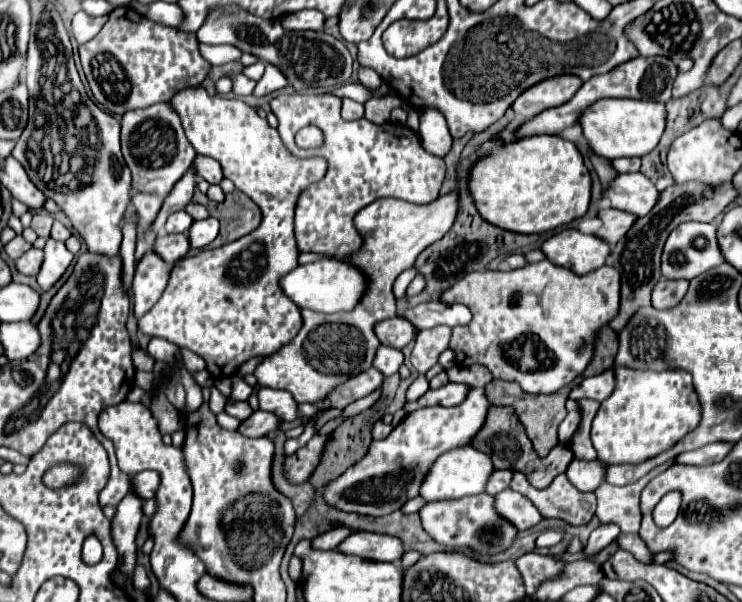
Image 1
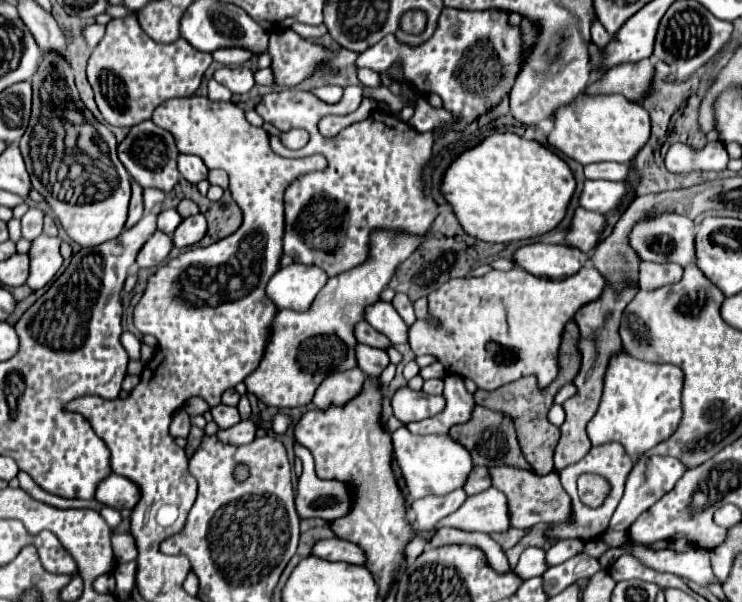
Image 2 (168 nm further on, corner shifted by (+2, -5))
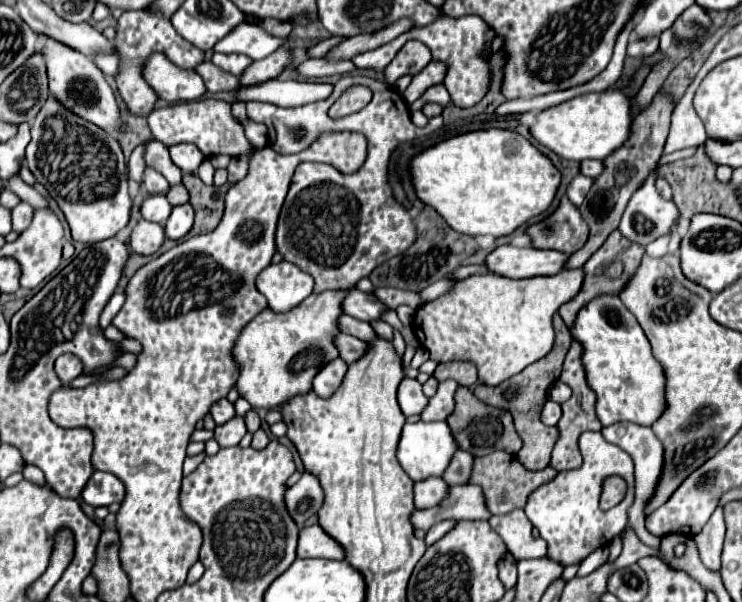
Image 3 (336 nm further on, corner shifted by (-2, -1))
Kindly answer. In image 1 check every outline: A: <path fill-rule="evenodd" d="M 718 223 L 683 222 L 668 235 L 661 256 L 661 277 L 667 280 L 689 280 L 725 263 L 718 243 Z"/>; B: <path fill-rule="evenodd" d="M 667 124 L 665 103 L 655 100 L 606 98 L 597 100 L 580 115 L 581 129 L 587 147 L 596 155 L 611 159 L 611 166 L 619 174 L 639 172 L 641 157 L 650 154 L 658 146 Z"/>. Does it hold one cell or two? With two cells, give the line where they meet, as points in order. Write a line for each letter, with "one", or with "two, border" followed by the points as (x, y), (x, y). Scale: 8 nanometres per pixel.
A: one
B: two, border (640, 157), (623, 156), (611, 159)

